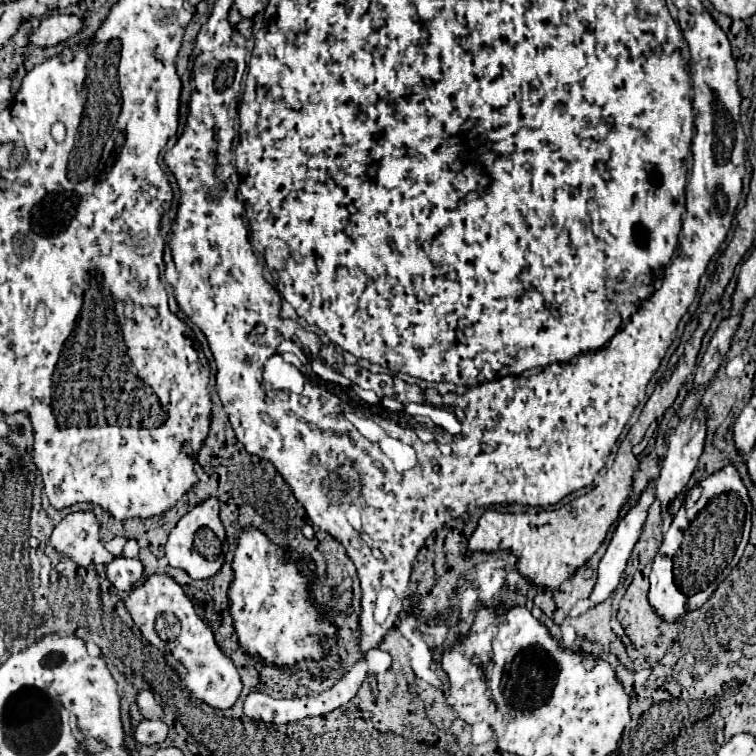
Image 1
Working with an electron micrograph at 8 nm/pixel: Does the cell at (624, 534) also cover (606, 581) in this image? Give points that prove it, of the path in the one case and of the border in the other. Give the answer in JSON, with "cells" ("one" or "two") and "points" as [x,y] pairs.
{"cells":"one","points":[[617,558]]}

